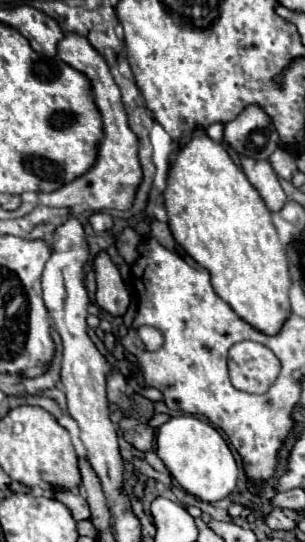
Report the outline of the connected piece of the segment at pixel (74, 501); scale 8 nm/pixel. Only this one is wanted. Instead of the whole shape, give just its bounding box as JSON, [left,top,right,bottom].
[53,491,91,521]

